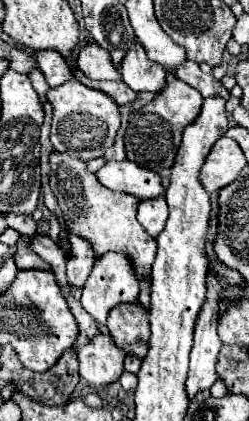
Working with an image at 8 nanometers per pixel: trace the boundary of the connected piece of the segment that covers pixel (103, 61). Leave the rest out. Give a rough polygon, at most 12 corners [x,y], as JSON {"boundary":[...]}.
{"boundary":[[98,45],[78,53],[78,69],[94,81],[120,81],[110,53]]}

